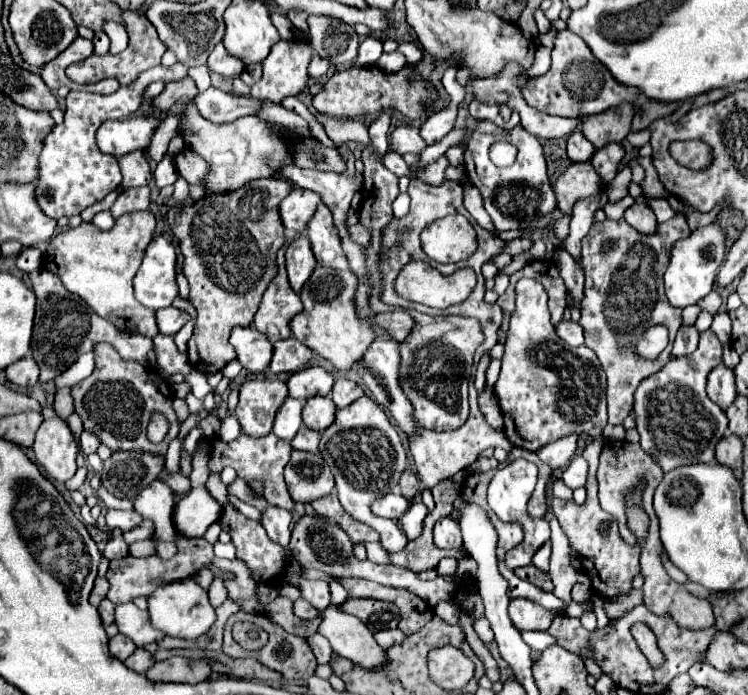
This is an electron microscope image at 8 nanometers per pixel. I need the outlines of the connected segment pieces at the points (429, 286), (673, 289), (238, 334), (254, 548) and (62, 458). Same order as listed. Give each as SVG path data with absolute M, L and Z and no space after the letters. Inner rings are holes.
M410 262L408 266L404 266L404 270L400 270L394 286L396 286L396 294L410 302L418 302L418 304L424 304L436 310L444 310L448 306L456 306L464 302L470 296L470 292L474 290L474 272L468 268L460 268L452 272L450 276L444 276L426 262Z
M710 224L706 228L698 228L686 240L680 240L674 244L670 264L664 274L666 296L672 306L686 308L690 304L700 302L712 290L714 278L718 274L718 266L722 264L722 258L724 258L724 240L726 240L724 230L716 224Z
M236 326L230 336L230 344L236 348L240 364L250 372L264 372L272 360L272 344L256 328Z
M224 508L220 516L220 526L232 536L232 544L236 546L236 558L248 564L252 576L258 582L270 582L274 574L284 570L286 552L278 544L270 542L260 522L248 520L244 514L232 508Z
M58 416L42 422L32 450L50 478L66 482L74 476L78 446L68 424Z

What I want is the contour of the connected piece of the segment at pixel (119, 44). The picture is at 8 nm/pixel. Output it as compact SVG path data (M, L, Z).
M104 22L104 32L110 38L110 52L118 54L128 46L128 34L118 22Z

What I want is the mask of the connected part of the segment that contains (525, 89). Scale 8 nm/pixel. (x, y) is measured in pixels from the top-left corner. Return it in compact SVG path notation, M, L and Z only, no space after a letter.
M560 30L552 48L550 70L544 76L526 82L522 86L522 96L528 102L528 106L540 112L552 116L582 118L582 116L598 114L622 102L636 102L640 90L636 90L636 86L624 86L616 82L610 70L592 54L592 50L588 48L588 44L582 42L582 38L578 38L570 30Z

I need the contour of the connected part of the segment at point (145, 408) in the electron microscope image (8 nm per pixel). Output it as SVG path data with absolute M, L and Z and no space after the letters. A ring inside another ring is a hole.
M100 342L94 346L94 372L72 388L74 410L82 418L84 428L100 438L110 450L146 450L156 454L166 454L168 442L178 436L180 424L172 410L172 388L168 384L156 382L156 372L152 368L144 368L138 362L126 362L120 358L112 346ZM152 414L164 414L168 418L170 430L166 438L158 444L148 442L148 422Z

